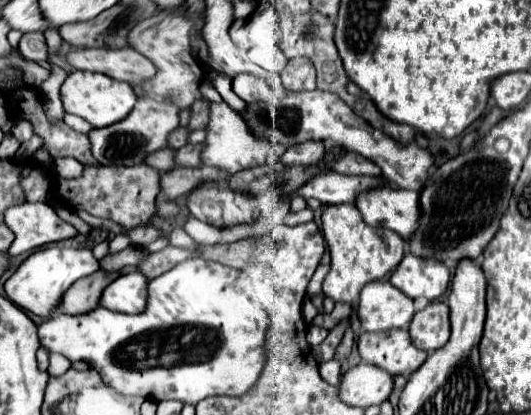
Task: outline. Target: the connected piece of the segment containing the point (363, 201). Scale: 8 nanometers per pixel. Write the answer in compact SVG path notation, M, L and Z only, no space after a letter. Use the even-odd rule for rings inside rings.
M387 188L377 194L361 194L355 204L369 226L389 228L407 242L419 226L419 192Z

